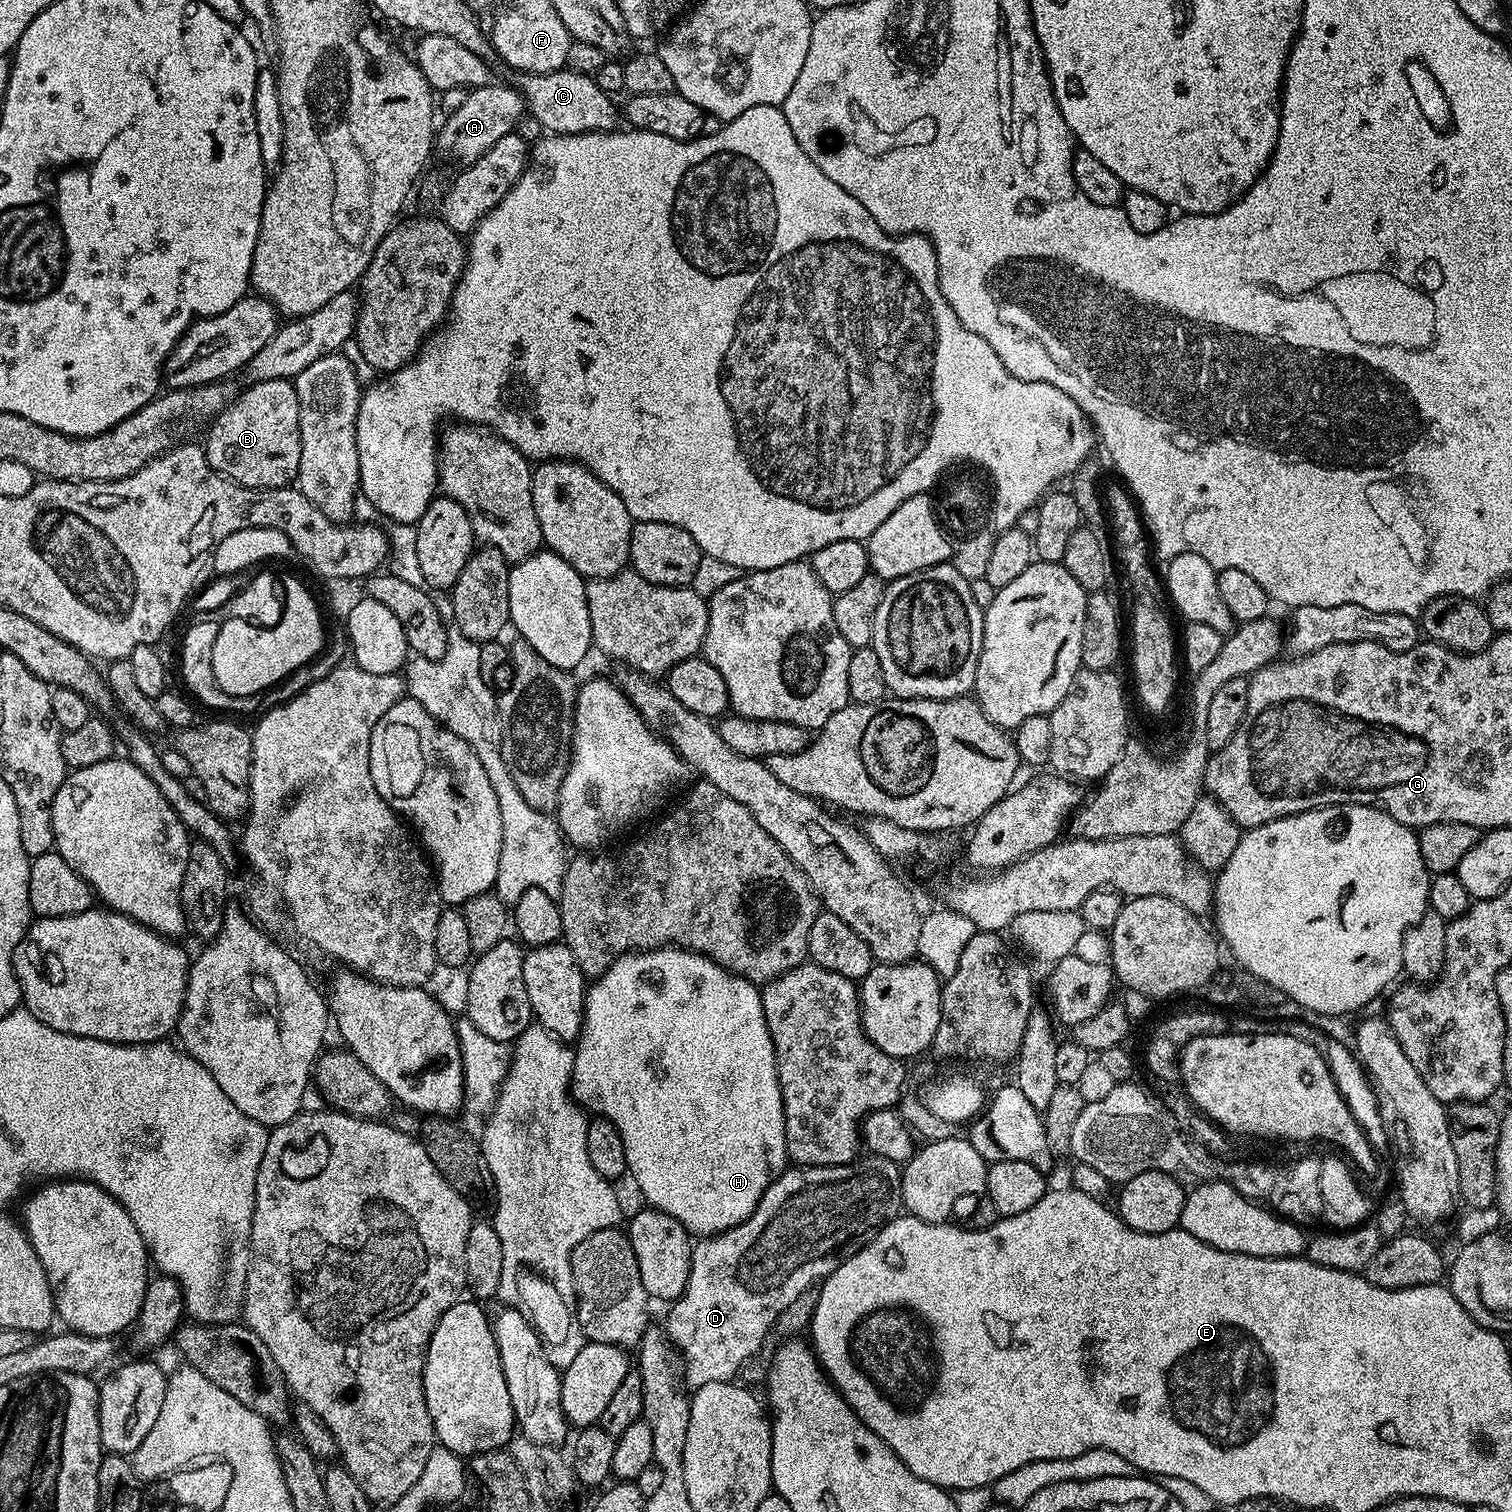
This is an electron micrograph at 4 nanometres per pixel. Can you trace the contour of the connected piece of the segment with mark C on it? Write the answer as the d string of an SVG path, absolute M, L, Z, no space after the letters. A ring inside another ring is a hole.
M561 70L550 74L525 72L515 78L515 87L524 97L527 111L540 122L543 131L551 135L572 136L574 133L611 132L617 127L617 105L616 108L612 105L613 97L609 93L598 90L592 76Z

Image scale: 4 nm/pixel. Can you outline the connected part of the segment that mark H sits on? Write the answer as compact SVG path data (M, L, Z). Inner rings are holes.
M675 946L627 952L625 956L618 957L600 977L593 979L591 983L587 985L584 994L583 1031L585 1033L592 1033L590 1033L589 1036L587 1036L587 1034L581 1035L574 1044L574 1055L572 1057L572 1087L570 1089L572 1098L581 1108L587 1110L589 1113L595 1114L597 1117L614 1122L614 1126L617 1130L626 1134L626 1143L628 1146L627 1175L629 1177L632 1176L633 1182L636 1183L637 1190L644 1195L643 1203L657 1208L659 1212L670 1214L679 1224L684 1225L684 1229L688 1233L696 1238L714 1236L717 1232L725 1232L734 1226L738 1226L742 1222L746 1222L746 1218L750 1218L750 1214L754 1214L754 1210L758 1206L758 1202L762 1198L764 1191L784 1173L785 1168L789 1167L790 1164L788 1147L786 1146L786 1130L784 1129L784 1107L782 1106L782 1094L780 1093L780 1079L776 1073L776 1055L774 1054L772 1039L770 1038L770 1030L766 1026L766 1014L762 1010L762 998L760 994L761 989L757 987L757 985L751 984L750 981L741 976L734 975L734 973L729 972L727 968L723 968L721 964L716 964L713 962L712 957L704 956L700 952L690 952L686 948L677 948ZM612 1032L628 1032L628 1040L624 1036L612 1036Z

